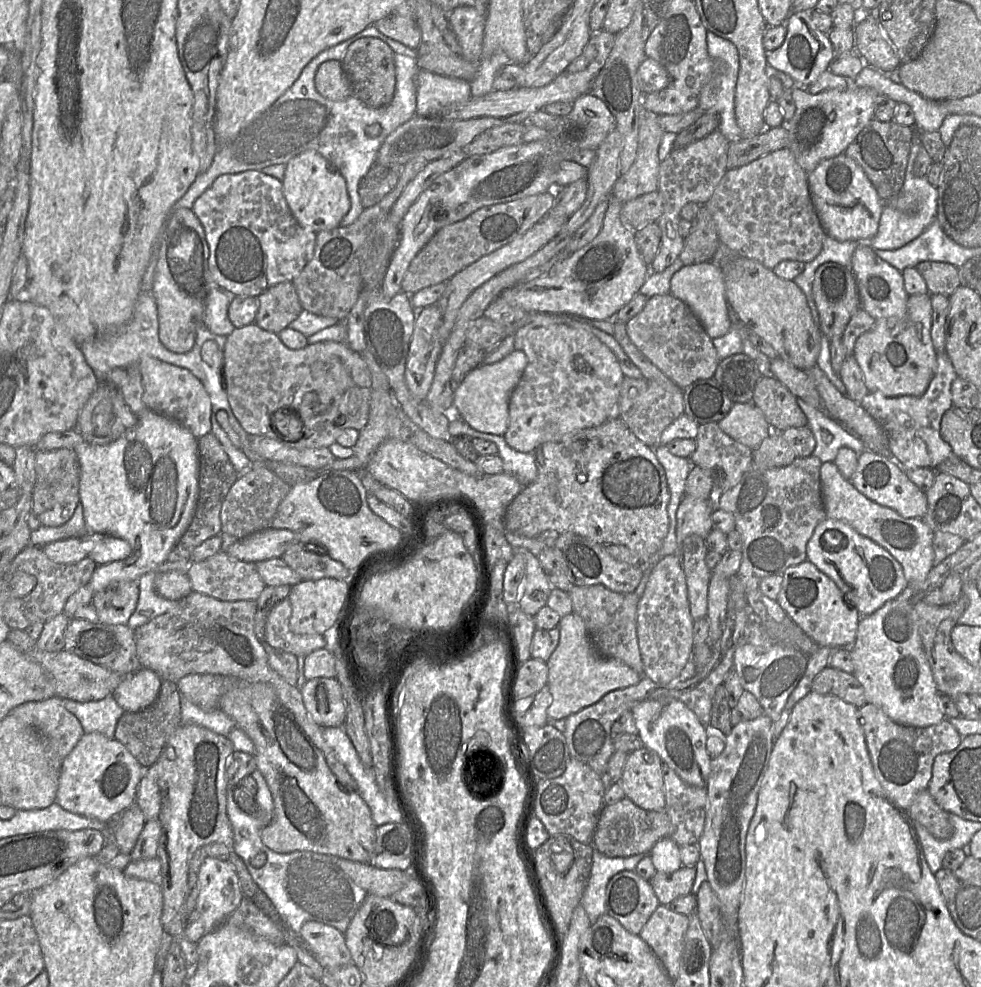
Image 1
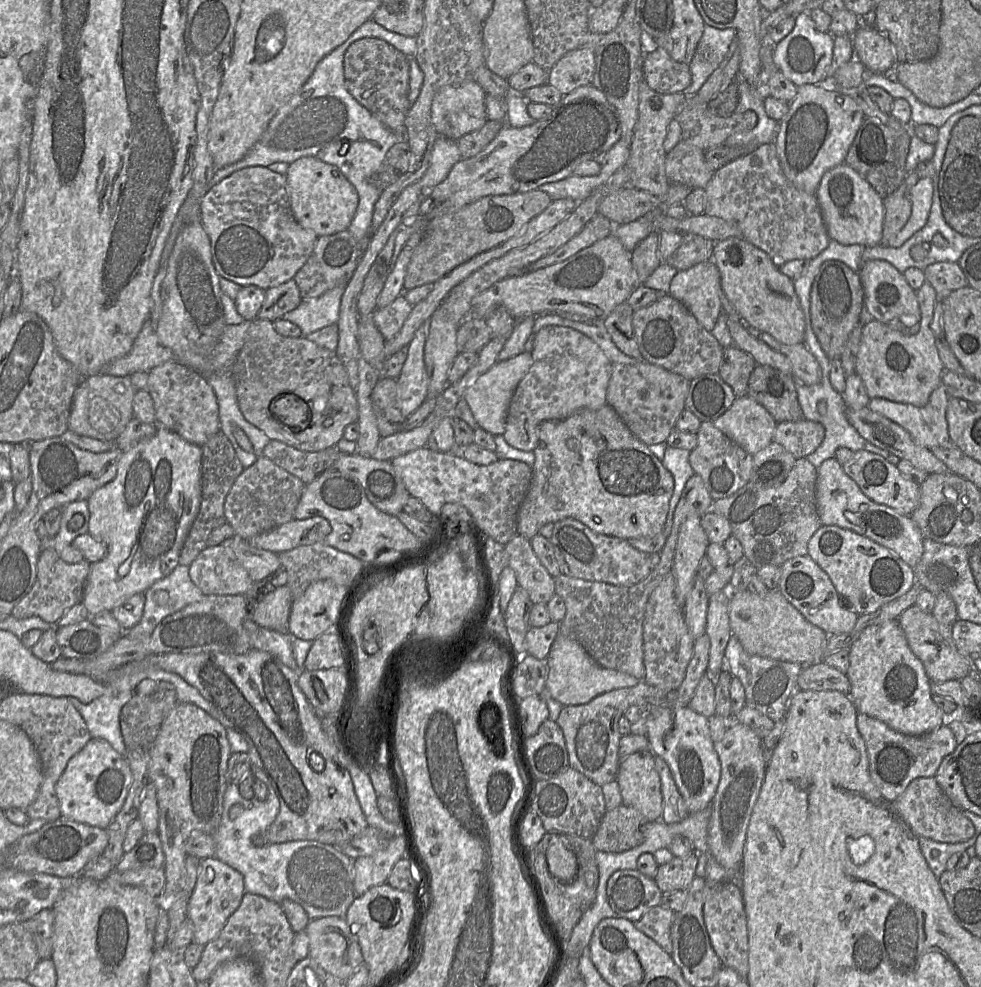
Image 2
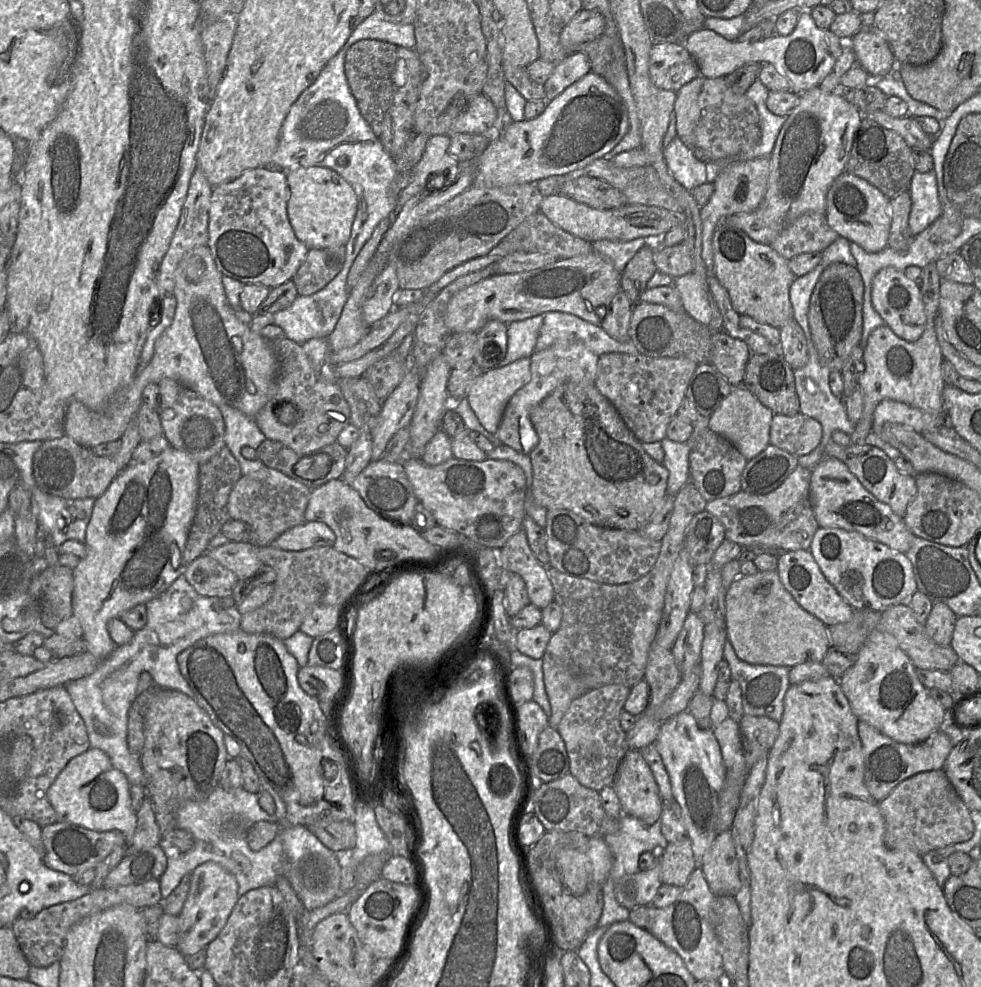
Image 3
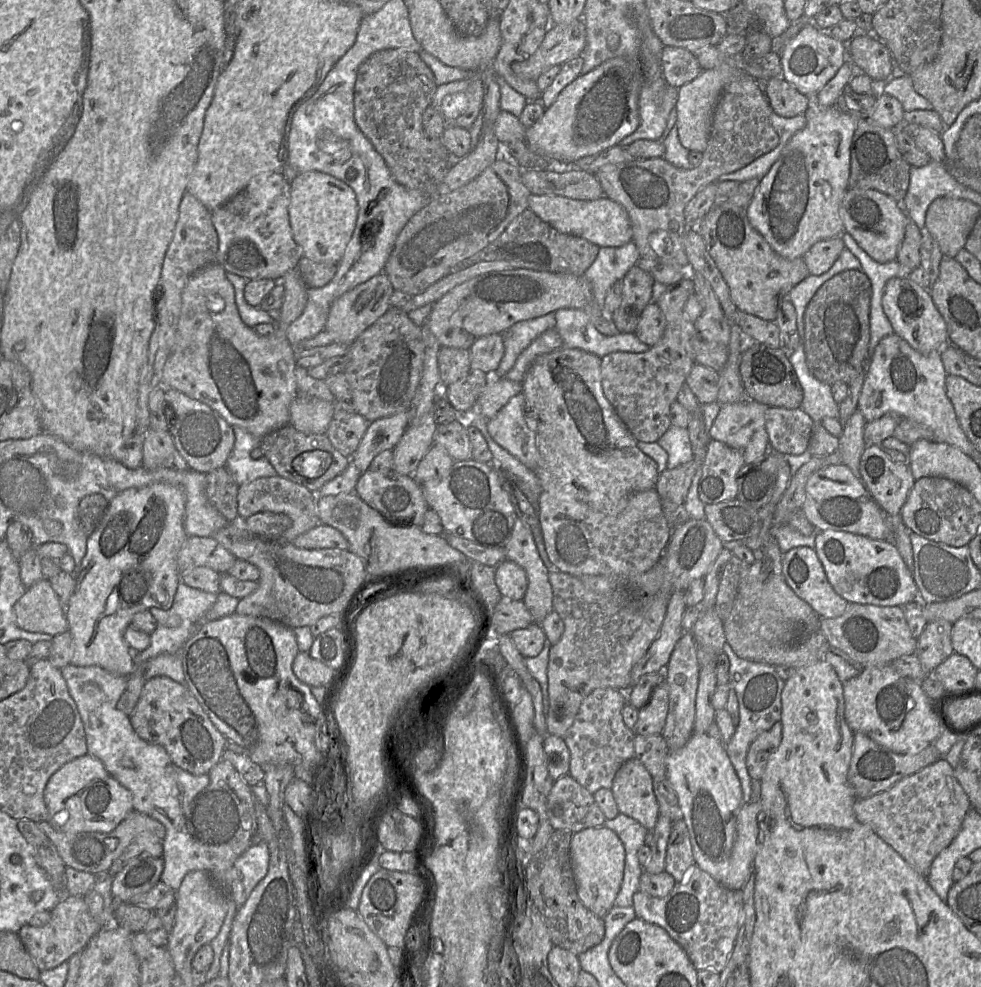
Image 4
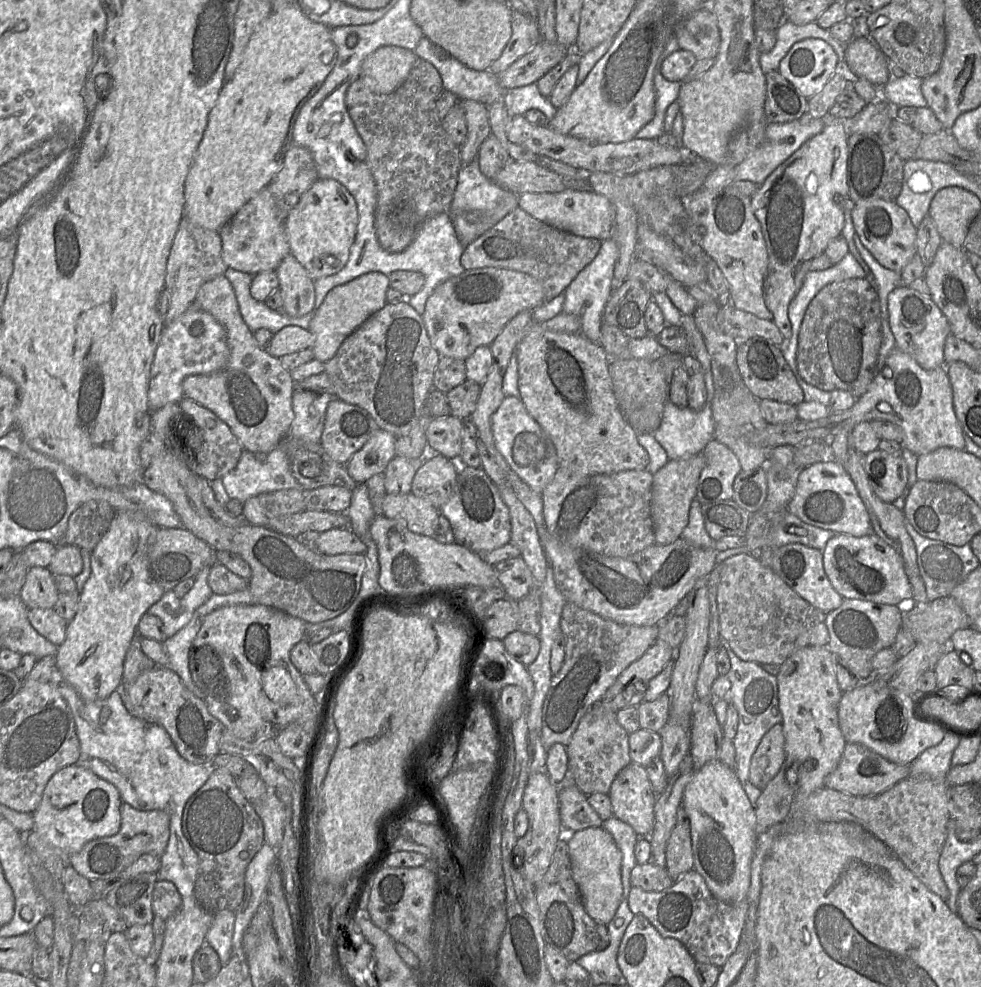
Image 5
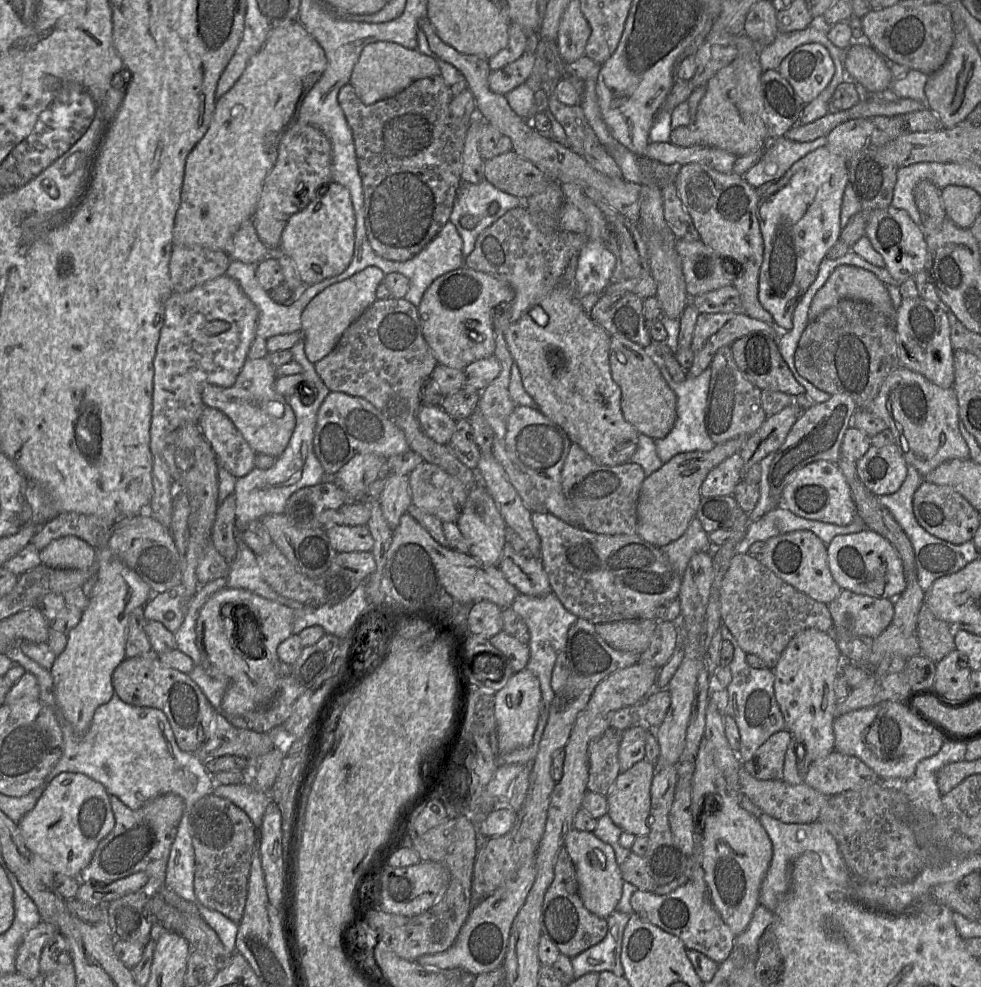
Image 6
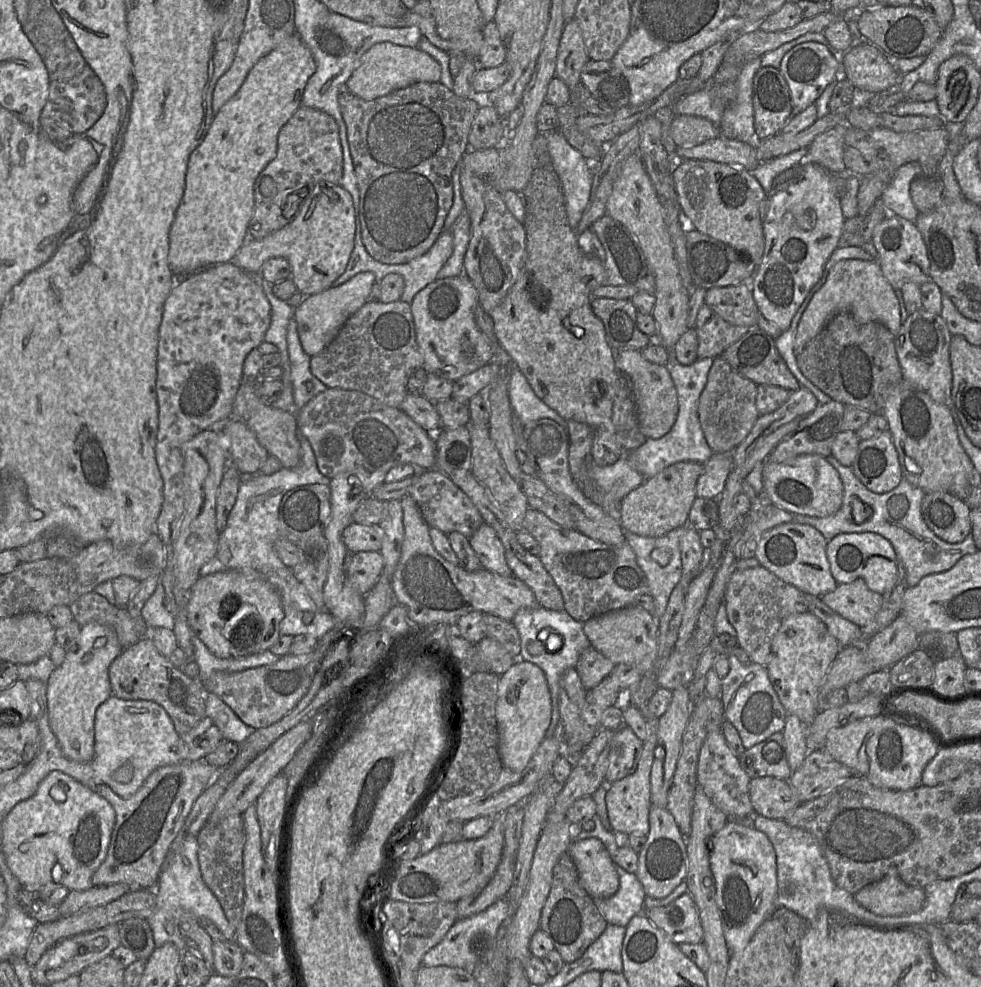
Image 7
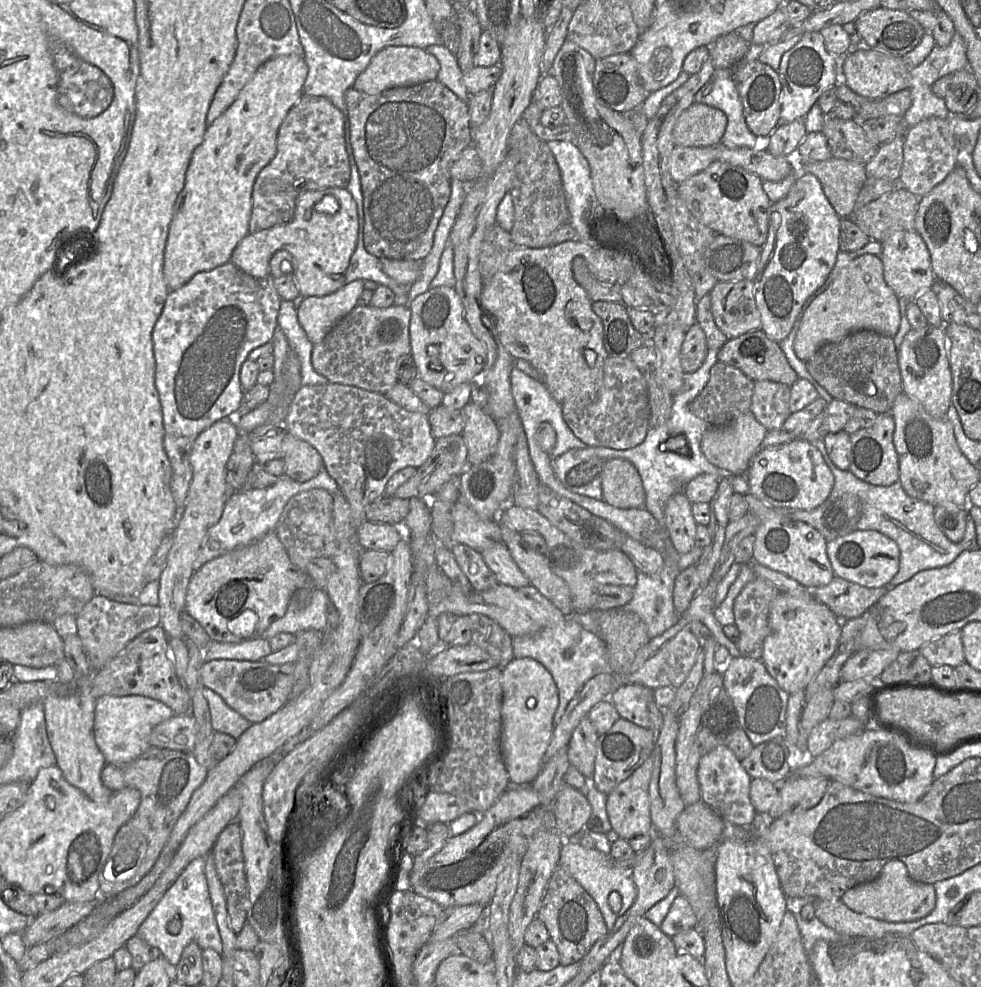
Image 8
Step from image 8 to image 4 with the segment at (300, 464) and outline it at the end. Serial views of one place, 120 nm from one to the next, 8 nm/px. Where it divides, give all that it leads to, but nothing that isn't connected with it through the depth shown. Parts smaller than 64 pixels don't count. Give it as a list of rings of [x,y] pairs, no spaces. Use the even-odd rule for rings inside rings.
[[[214,262],[193,273],[183,289],[176,340],[163,368],[161,385],[206,404],[230,426],[242,427],[262,439],[289,424],[290,405],[297,396],[296,358],[296,349],[289,343],[285,331],[275,326],[272,336],[260,336],[242,321],[226,271]]]

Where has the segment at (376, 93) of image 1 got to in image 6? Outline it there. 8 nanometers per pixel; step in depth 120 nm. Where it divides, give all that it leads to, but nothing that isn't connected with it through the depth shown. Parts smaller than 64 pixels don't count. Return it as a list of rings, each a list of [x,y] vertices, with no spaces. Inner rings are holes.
[[[442,75],[412,82],[407,88],[370,105],[364,104],[351,84],[342,86],[338,102],[352,130],[358,170],[364,193],[368,241],[383,259],[406,262],[420,253],[449,221],[461,182],[462,151],[469,124],[454,119],[449,105],[451,88]]]

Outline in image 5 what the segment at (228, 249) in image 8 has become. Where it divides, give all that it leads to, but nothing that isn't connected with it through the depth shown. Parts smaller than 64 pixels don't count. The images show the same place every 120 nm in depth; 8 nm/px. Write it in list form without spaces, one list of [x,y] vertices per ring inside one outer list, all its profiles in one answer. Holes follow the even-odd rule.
[[[293,3],[267,17],[253,33],[238,69],[232,79],[225,81],[218,99],[209,113],[207,126],[184,183],[184,216],[194,224],[205,229],[220,231],[250,199],[266,188],[273,177],[282,169],[285,154],[293,143],[293,127],[300,109],[318,92],[324,80],[335,66],[337,50],[332,41],[331,29],[324,24],[312,21],[296,3]]]

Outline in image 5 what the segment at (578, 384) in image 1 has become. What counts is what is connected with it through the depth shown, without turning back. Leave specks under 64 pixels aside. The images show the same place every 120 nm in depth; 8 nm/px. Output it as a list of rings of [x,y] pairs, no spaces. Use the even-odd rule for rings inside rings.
[[[505,396],[491,418],[491,428],[497,450],[510,468],[532,490],[541,494],[553,479],[559,466],[556,449],[550,438],[527,412],[520,397]]]

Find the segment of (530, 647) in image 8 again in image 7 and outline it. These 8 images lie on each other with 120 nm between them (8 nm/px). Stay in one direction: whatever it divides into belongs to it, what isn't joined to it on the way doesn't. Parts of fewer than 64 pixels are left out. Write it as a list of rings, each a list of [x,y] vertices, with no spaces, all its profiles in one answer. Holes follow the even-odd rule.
[[[542,606],[520,609],[515,614],[512,623],[516,627],[521,640],[521,650],[518,659],[537,665],[545,673],[552,701],[551,722],[546,731],[546,737],[551,737],[560,720],[558,697],[561,678],[566,670],[576,667],[581,652],[591,646],[584,633],[584,623],[572,618],[565,609],[554,611]],[[538,640],[544,643],[548,652],[529,652],[529,646],[534,642],[538,642]]]

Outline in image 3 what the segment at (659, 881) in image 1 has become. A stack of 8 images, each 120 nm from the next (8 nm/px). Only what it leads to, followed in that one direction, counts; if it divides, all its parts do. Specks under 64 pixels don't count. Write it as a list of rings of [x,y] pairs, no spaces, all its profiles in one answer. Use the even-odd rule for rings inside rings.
[[[688,836],[667,843],[659,858],[662,884],[683,888],[691,873],[698,867]]]

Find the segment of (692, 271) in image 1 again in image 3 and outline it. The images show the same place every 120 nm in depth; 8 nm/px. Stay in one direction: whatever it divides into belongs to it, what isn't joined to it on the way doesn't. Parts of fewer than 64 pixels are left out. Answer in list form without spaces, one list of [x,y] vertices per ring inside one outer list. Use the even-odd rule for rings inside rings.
[[[695,273],[674,279],[683,309],[698,323],[708,326],[712,318],[708,284],[704,284]]]

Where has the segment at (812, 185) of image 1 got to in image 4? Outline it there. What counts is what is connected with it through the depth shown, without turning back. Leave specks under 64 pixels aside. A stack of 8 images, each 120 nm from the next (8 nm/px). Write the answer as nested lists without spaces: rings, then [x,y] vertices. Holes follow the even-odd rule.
[[[849,188],[841,202],[839,215],[844,232],[849,233],[873,260],[879,263],[896,260],[908,223],[908,215],[901,203],[877,190]]]

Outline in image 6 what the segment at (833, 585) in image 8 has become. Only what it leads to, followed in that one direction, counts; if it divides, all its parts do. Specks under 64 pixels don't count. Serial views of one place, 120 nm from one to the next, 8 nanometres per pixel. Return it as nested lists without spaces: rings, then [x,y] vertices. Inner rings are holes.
[[[845,589],[827,606],[835,630],[854,637],[877,637],[892,623],[894,616],[894,600]]]

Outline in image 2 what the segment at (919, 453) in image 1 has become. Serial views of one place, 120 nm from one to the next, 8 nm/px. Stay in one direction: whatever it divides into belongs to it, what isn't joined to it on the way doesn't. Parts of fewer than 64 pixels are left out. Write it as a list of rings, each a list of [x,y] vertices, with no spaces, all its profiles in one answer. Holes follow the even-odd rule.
[[[940,384],[923,407],[873,398],[868,408],[900,425],[920,446],[931,449],[950,443],[946,420],[949,398],[945,387]]]

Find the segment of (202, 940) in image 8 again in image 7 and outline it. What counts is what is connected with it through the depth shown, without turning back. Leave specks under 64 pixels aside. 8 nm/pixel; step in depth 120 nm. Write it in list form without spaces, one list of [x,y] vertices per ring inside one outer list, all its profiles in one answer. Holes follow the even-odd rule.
[[[197,836],[185,838],[171,863],[161,871],[155,887],[155,898],[155,909],[147,921],[156,947],[172,943],[181,953],[186,951],[187,946],[180,933],[179,925],[183,920],[201,918],[211,921],[226,941],[235,941],[236,928],[228,922],[218,899],[202,879],[198,861]]]

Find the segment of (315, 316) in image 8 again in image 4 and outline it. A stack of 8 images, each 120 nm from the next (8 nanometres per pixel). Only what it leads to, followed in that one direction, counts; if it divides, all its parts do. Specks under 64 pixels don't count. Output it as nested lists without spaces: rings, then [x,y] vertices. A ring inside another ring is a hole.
[[[385,272],[356,286],[332,303],[324,331],[333,337],[334,343],[350,345],[360,334],[392,307],[390,297],[393,292],[394,288]]]

